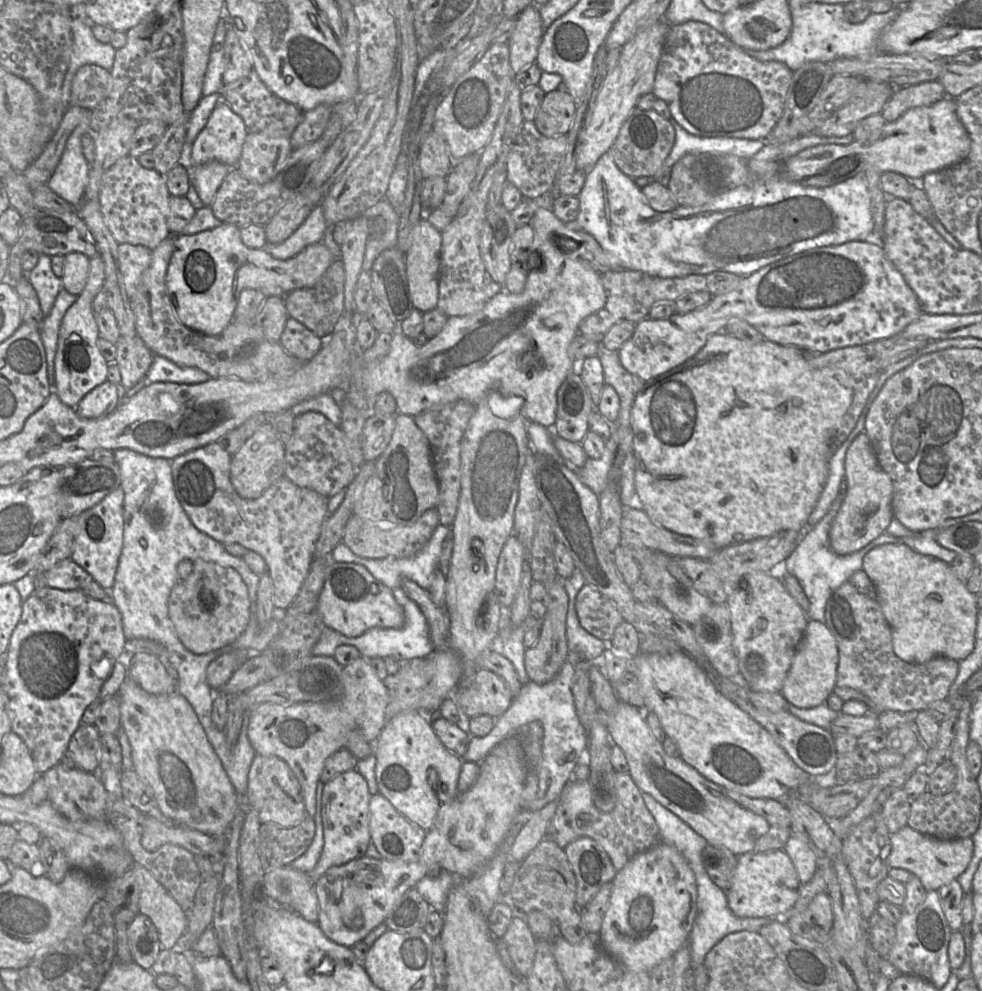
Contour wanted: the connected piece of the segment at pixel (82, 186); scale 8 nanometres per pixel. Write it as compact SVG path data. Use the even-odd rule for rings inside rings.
M88 121L77 126L67 140L61 160L47 182L58 196L78 209L89 184L90 164L82 151L82 136L89 132Z

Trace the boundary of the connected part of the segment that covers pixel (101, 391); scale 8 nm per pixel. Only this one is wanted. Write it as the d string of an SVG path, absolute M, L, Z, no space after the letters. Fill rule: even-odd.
M103 382L86 394L75 407L77 414L85 419L98 419L112 413L120 401L120 387Z

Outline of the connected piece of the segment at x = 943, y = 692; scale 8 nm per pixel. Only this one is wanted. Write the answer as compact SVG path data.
M864 571L854 572L831 593L825 605L824 623L833 635L838 649L836 686L850 687L866 695L873 704L871 713L877 715L886 710L918 713L935 701L948 699L950 688L958 674L958 661L935 657L925 663L910 663L899 659L893 651L891 630L882 613L875 589Z

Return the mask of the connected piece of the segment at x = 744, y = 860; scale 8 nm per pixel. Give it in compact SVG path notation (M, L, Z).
M785 851L748 852L736 856L734 876L725 891L732 912L739 917L783 918L789 914L798 900L801 883Z

